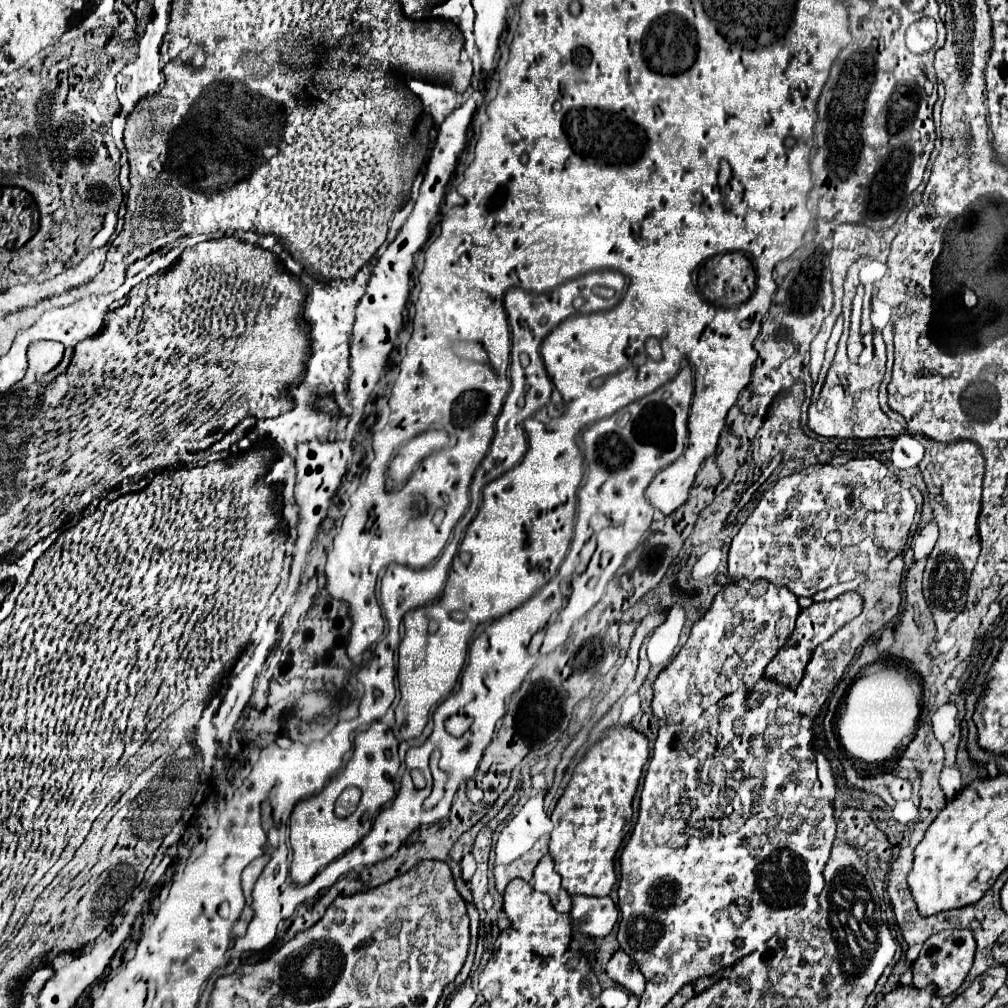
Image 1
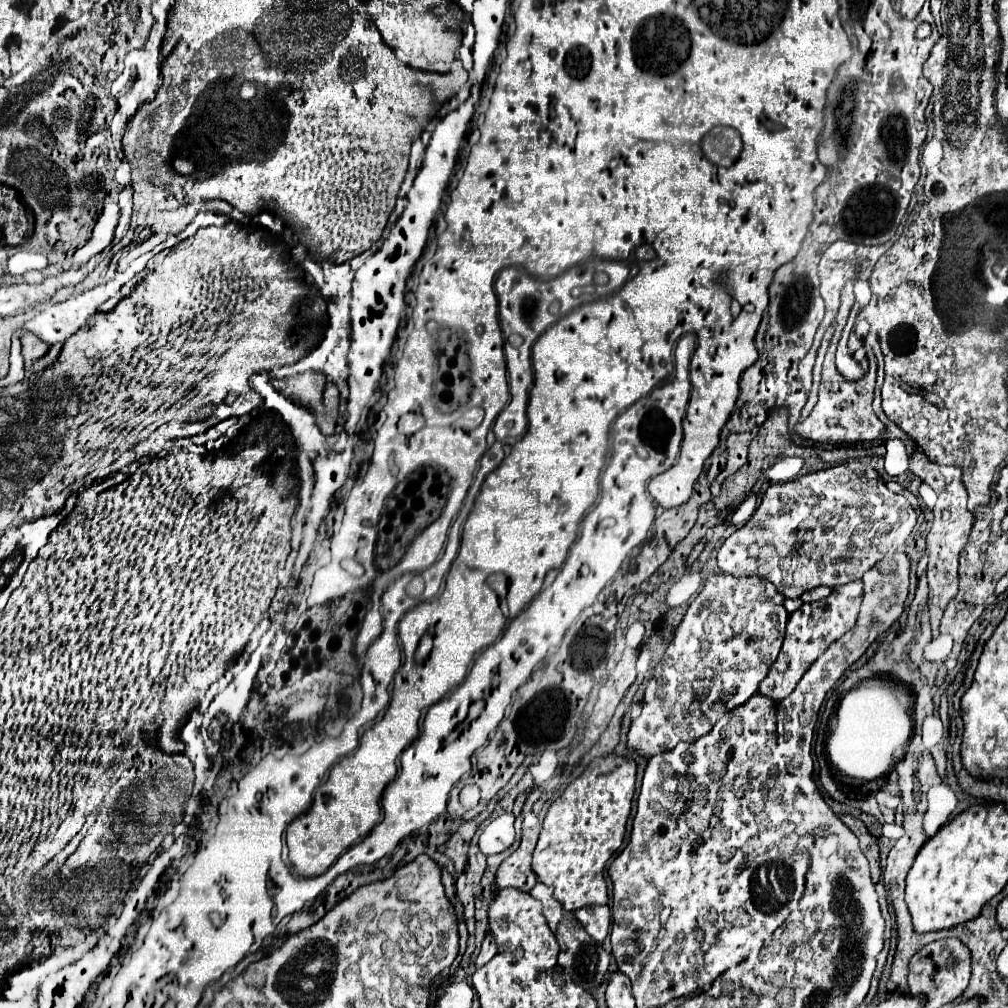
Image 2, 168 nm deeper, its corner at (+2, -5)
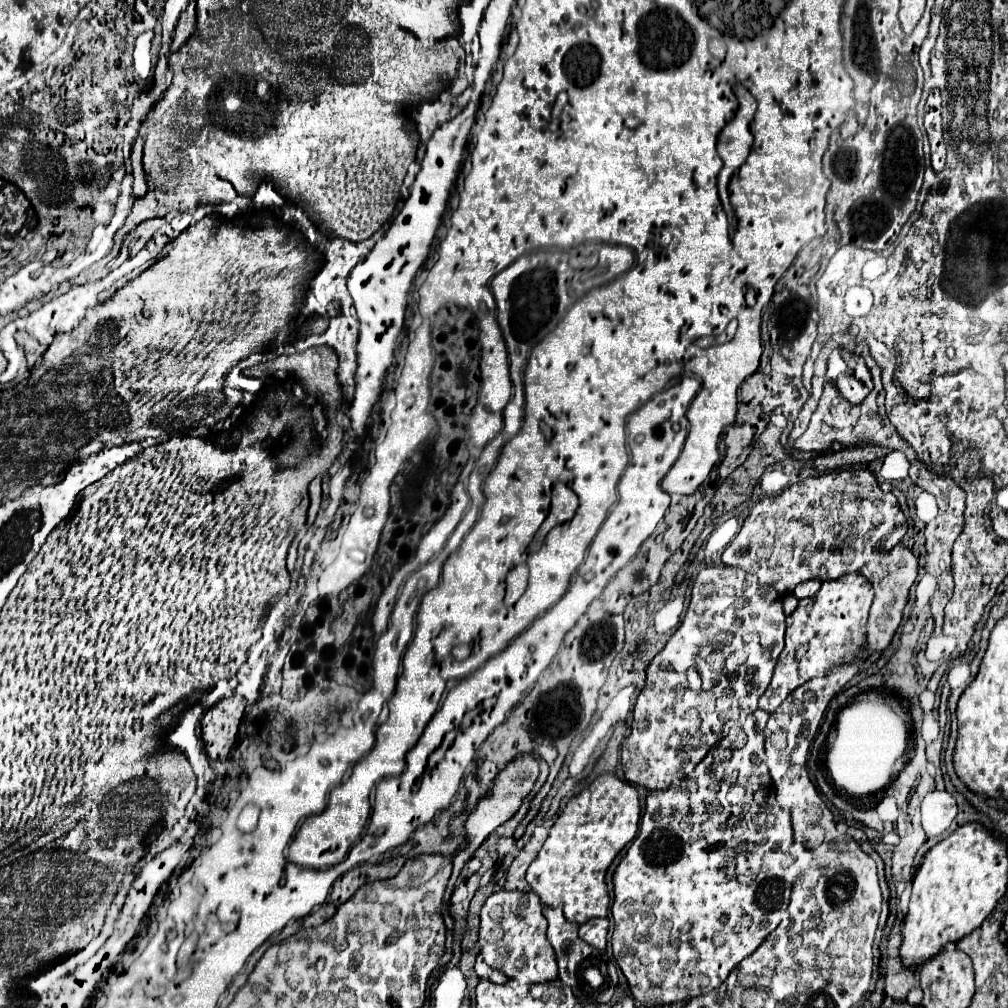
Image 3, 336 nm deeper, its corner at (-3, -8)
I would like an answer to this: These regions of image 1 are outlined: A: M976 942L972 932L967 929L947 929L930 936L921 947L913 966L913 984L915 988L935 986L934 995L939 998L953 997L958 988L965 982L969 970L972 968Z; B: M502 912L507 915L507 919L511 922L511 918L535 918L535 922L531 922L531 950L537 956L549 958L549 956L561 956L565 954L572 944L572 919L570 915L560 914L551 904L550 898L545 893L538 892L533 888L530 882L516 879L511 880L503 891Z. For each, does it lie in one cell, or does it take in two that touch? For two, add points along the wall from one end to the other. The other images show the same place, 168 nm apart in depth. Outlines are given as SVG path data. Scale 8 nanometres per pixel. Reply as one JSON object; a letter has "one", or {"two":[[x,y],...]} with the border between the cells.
{"A":"one","B":"one"}

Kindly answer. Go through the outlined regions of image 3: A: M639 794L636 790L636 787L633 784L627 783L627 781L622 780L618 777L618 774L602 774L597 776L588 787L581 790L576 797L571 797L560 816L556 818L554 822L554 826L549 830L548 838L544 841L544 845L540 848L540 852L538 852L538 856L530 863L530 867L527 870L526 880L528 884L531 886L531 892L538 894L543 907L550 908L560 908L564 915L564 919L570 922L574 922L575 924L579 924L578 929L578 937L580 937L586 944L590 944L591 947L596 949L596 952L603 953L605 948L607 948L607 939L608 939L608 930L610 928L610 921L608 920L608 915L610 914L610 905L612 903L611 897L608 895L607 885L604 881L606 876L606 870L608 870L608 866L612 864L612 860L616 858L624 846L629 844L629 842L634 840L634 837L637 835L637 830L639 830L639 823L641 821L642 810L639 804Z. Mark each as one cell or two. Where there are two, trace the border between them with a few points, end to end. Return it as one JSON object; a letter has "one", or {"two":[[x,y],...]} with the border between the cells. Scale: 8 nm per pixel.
{"A":{"two":[[607,917],[594,917],[579,925]]}}

